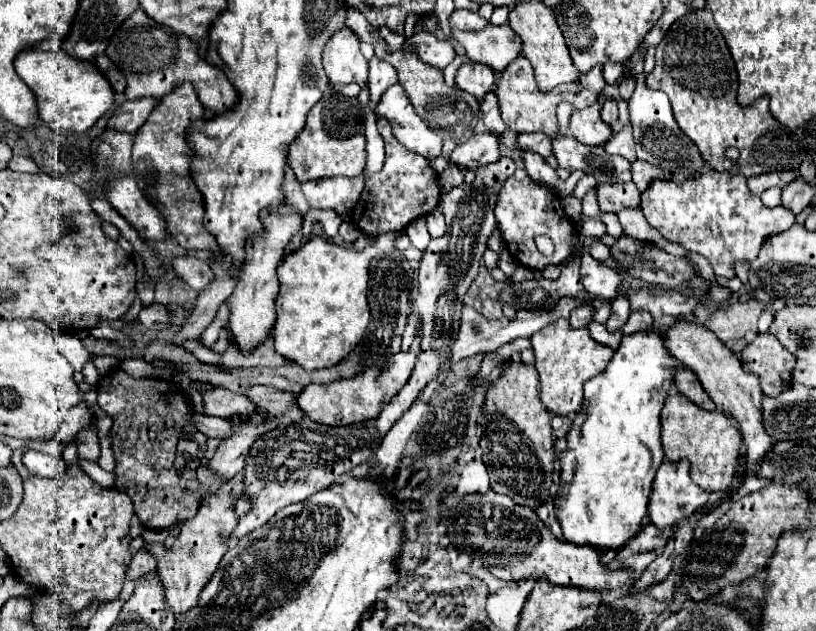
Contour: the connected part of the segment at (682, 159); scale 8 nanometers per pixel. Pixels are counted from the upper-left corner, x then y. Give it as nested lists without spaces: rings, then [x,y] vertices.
[[[638,74],[636,78],[636,90],[628,102],[630,120],[634,126],[634,140],[636,140],[636,154],[638,160],[660,166],[662,170],[668,170],[672,174],[686,174],[692,176],[696,172],[702,172],[708,164],[702,158],[698,146],[680,130],[680,126],[674,122],[672,106],[668,102],[668,96],[662,90],[648,90],[644,86],[646,74]]]

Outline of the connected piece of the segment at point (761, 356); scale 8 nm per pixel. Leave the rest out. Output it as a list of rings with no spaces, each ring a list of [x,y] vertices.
[[[770,332],[758,334],[756,340],[742,350],[740,360],[746,372],[760,376],[762,392],[766,396],[778,396],[790,388],[796,356],[788,352]]]

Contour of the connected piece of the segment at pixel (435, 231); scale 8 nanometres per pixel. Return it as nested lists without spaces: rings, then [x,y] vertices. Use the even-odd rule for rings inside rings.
[[[434,210],[426,216],[428,220],[428,230],[430,230],[430,236],[432,238],[442,238],[446,234],[446,222],[444,222],[444,216],[440,210]]]

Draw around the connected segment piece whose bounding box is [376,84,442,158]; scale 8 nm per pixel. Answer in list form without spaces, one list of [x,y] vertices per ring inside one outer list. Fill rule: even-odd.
[[[400,84],[390,86],[378,104],[378,116],[384,116],[396,134],[396,138],[410,150],[426,156],[436,158],[442,150],[442,138],[432,132],[414,112],[414,106],[406,98]]]

